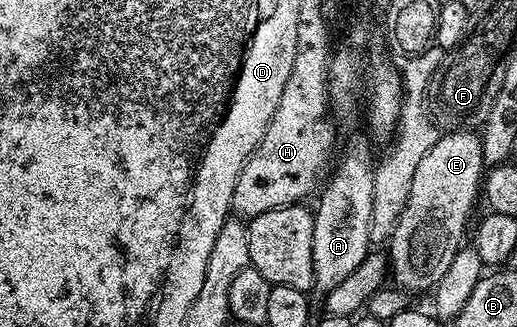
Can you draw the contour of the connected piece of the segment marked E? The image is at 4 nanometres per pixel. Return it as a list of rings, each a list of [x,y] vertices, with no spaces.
[[[449,130],[438,135],[435,146],[423,154],[419,167],[415,169],[415,178],[411,182],[411,194],[407,196],[407,206],[395,226],[393,235],[387,241],[387,268],[396,287],[410,293],[428,293],[437,287],[439,278],[447,274],[451,258],[463,247],[461,240],[465,236],[465,226],[473,207],[479,204],[479,193],[483,188],[483,173],[487,165],[483,158],[483,146],[480,135],[473,130]]]

